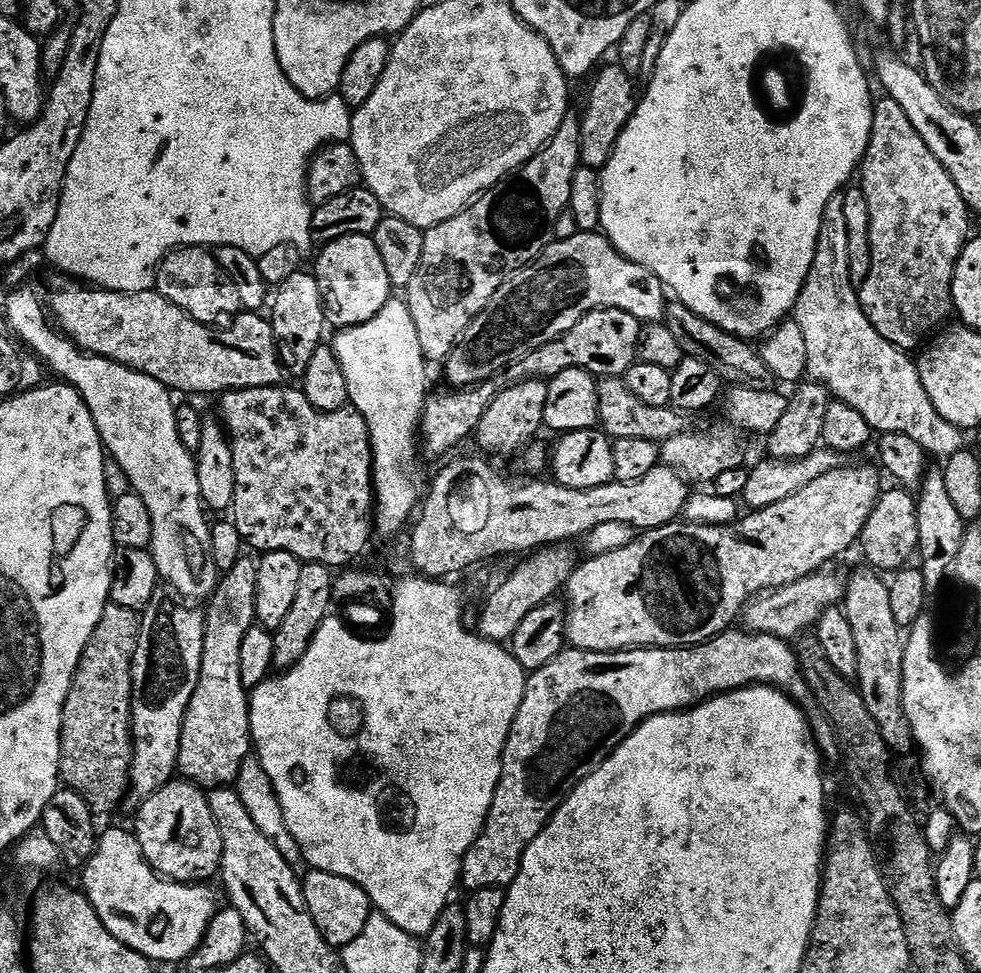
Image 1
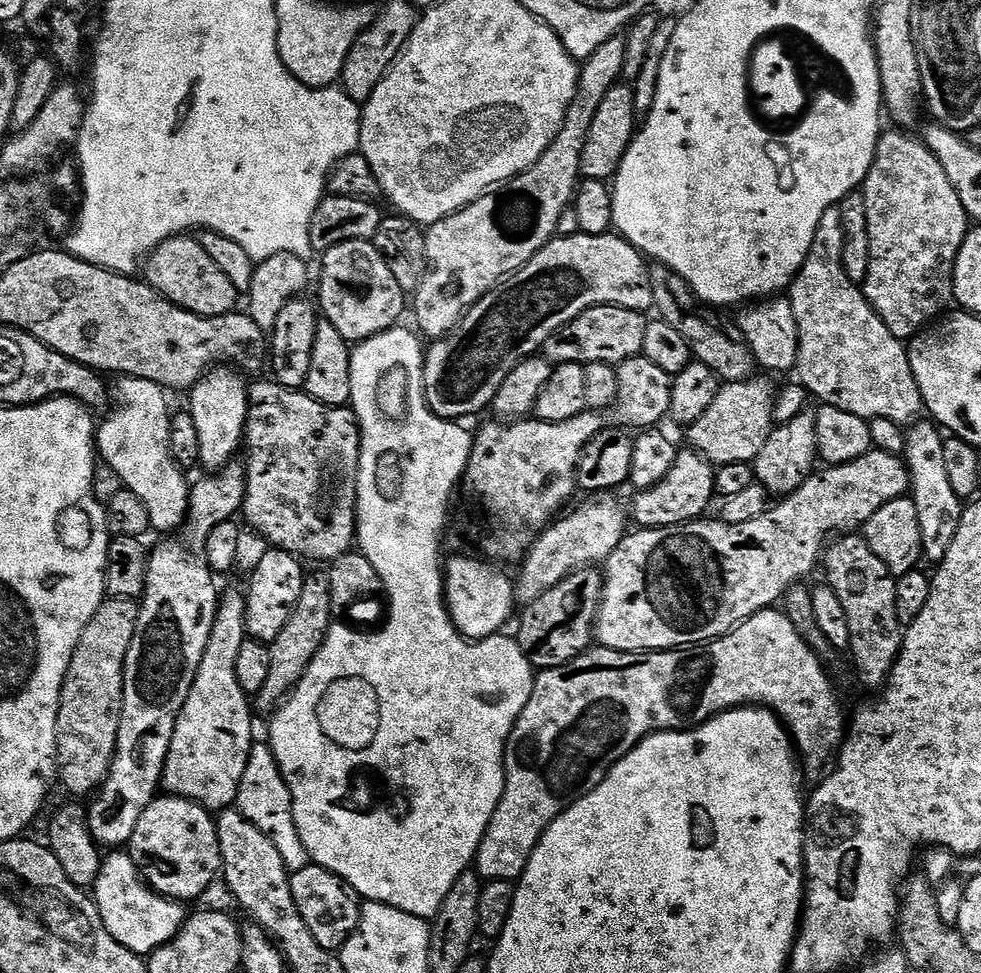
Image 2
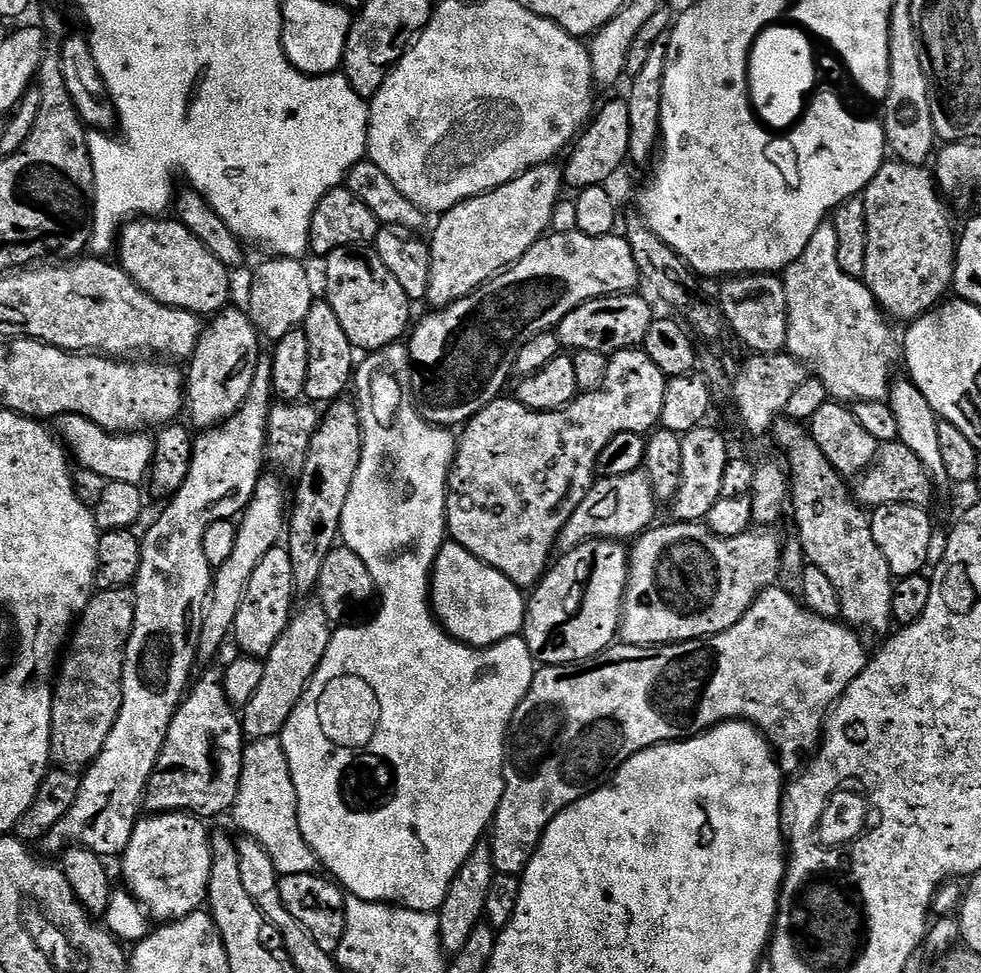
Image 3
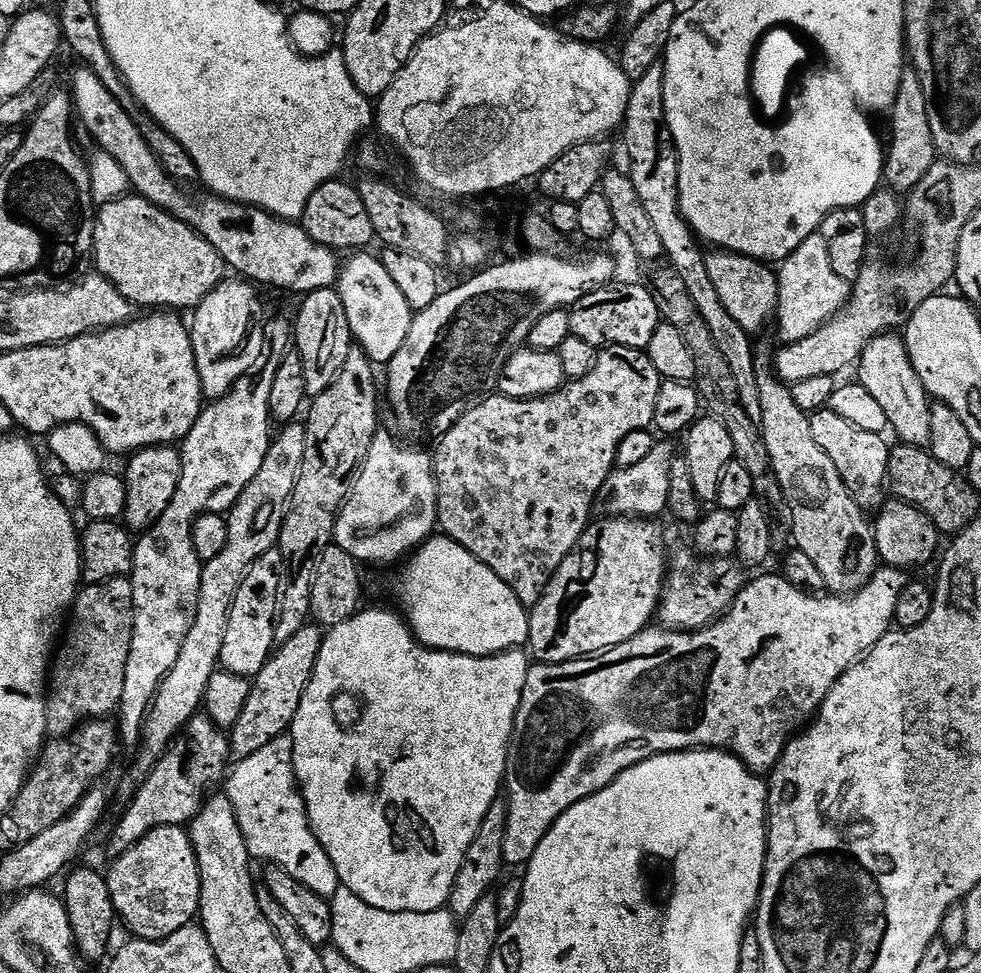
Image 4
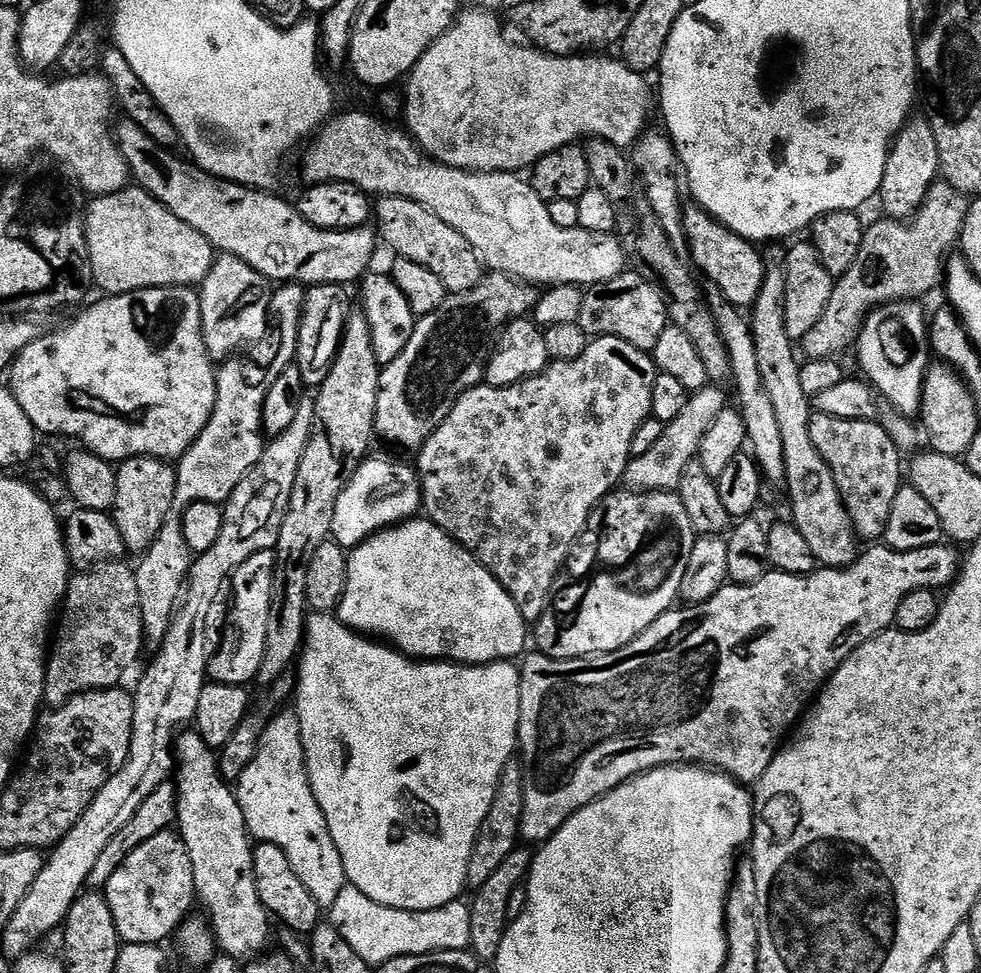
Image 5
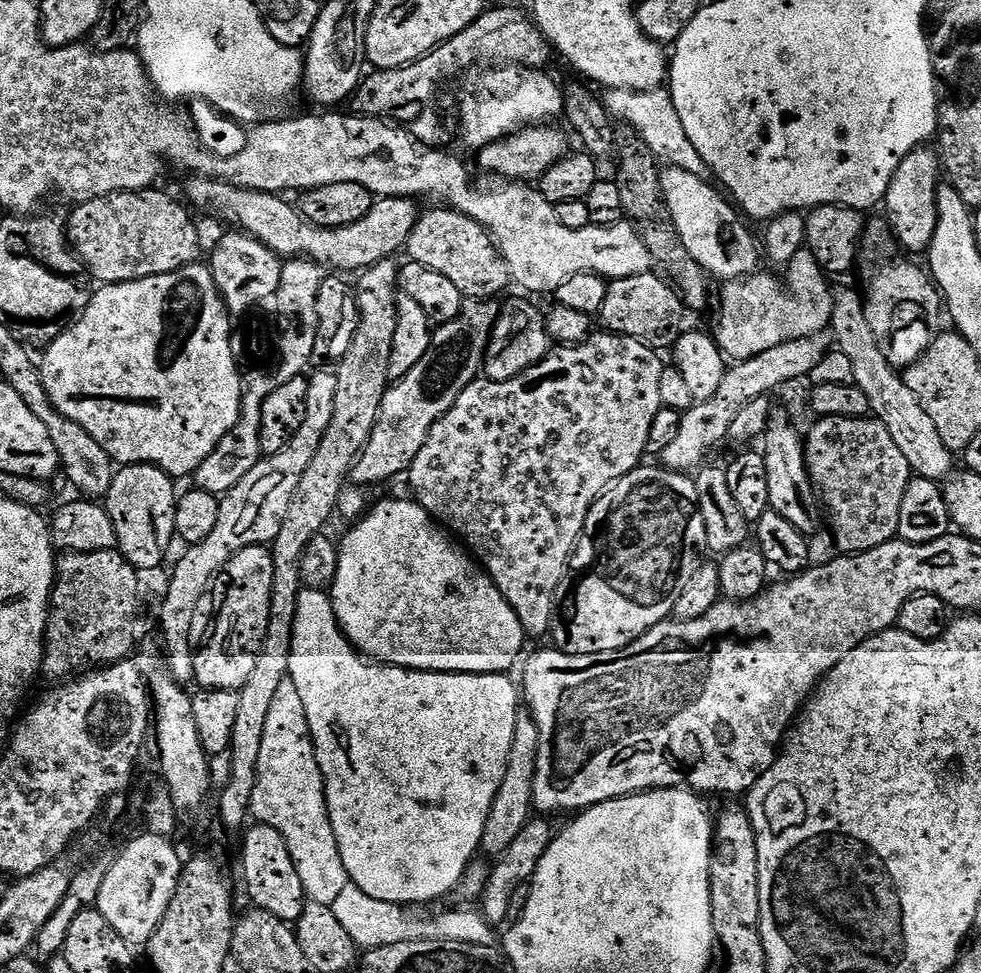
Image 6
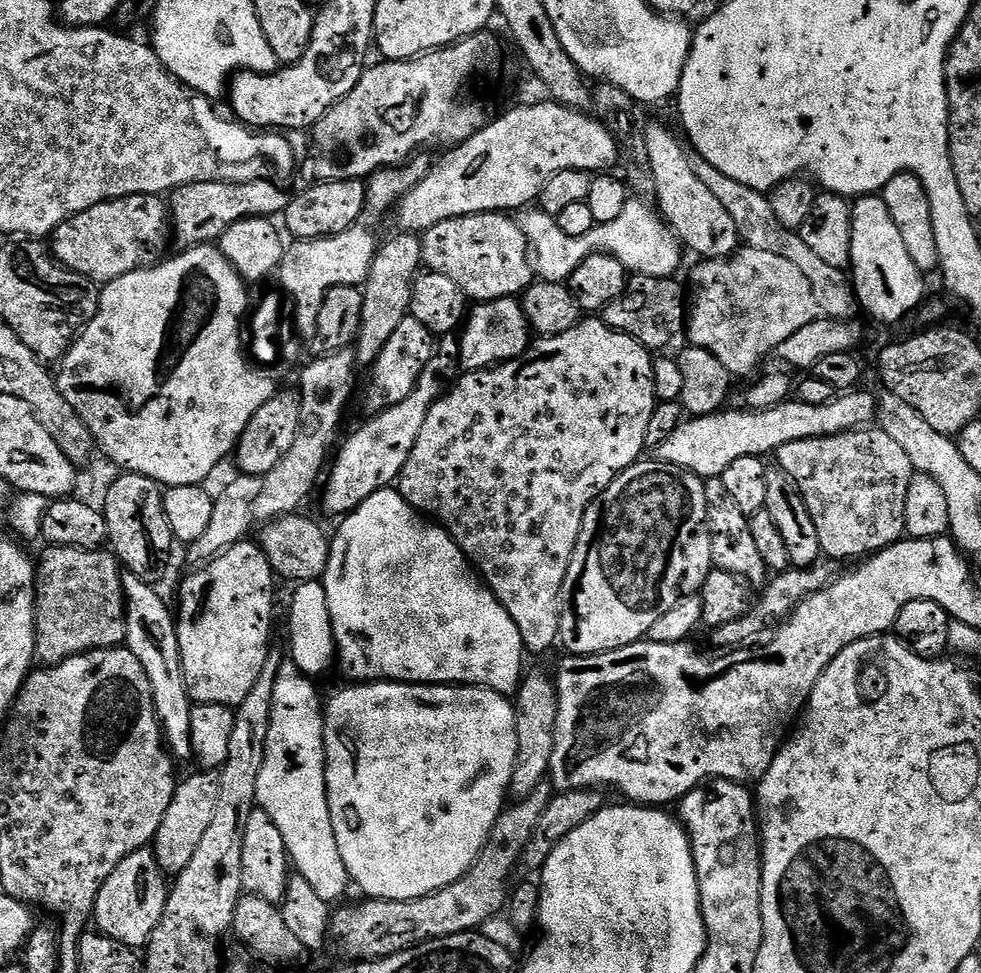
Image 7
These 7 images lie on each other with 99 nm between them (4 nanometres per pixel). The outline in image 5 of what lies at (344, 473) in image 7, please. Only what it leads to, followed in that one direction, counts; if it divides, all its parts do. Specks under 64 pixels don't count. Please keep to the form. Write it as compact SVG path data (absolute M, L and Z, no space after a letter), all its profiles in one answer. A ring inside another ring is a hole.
M488 274L483 280L465 292L449 295L445 305L431 316L423 317L412 332L406 350L393 360L383 365L380 374L380 393L376 407L375 435L380 436L388 444L396 448L412 448L418 450L446 422L450 410L472 388L479 388L485 383L488 374L488 363L492 351L496 349L496 341L501 332L512 323L527 317L536 307L538 292L513 277L503 274Z

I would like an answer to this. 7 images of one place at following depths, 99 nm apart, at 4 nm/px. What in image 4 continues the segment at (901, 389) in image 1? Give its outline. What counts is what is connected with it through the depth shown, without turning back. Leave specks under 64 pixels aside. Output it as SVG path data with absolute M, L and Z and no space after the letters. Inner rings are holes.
M820 235L811 236L798 246L798 250L791 252L779 265L778 275L778 302L774 328L780 331L781 345L797 344L802 338L814 334L814 330L821 328L827 320L843 310L850 295L849 281L838 278L830 263L830 253L826 246L826 238Z

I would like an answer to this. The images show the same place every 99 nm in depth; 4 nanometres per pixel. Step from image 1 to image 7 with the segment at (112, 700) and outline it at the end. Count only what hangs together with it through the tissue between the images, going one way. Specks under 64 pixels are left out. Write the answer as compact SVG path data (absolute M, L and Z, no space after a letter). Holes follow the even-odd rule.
M70 546L45 547L40 560L36 564L36 654L41 665L61 664L66 658L77 656L90 650L99 648L118 648L126 641L126 610L124 609L124 572L122 565L115 555L108 550L97 550L95 548L71 548Z

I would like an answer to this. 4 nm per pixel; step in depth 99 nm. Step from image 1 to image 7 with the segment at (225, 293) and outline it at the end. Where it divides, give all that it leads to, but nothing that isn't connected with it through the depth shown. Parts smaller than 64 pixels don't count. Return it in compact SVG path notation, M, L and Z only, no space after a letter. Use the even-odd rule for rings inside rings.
M159 195L123 196L117 200L107 200L98 206L90 206L90 210L66 218L50 233L53 256L64 268L82 274L87 280L100 286L122 278L122 274L130 274L134 270L145 267L153 258L163 257L164 247L170 244L170 208L165 201L163 204L160 200L163 199Z

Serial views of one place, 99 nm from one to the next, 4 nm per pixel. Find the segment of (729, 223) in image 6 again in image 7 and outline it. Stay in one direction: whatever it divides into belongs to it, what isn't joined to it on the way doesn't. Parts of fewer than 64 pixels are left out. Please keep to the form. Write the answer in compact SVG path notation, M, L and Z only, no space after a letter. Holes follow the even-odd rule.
M655 122L649 123L646 130L647 171L652 172L659 215L680 237L680 243L687 251L689 248L690 251L697 252L697 257L706 260L726 260L741 247L738 226L734 226L734 218L730 218L730 213L722 207L718 198L714 198L714 193L703 184L702 178L694 174L689 149L685 141L677 136L666 125Z

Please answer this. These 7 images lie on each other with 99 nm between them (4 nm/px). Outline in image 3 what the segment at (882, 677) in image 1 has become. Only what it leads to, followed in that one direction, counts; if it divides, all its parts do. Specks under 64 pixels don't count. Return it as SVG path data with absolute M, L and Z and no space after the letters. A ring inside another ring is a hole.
M780 418L772 425L770 436L771 439L776 439L777 446L784 451L786 479L790 485L790 512L792 508L792 516L796 519L795 535L802 542L805 561L818 566L818 570L823 570L826 578L830 578L830 582L834 585L834 590L838 590L843 623L861 634L884 631L887 633L889 631L887 628L893 627L894 624L892 618L894 577L890 566L886 566L882 550L878 550L878 542L874 542L871 519L866 515L865 509L850 495L849 485L848 488L844 485L847 484L845 477L839 476L834 466L826 462L826 454L818 450L818 442L812 440L809 429L803 423Z

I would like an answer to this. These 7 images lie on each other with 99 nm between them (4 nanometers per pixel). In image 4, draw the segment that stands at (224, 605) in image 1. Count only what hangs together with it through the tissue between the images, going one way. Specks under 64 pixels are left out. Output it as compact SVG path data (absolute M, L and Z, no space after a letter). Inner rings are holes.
M203 714L190 718L188 725L164 751L160 761L139 783L137 788L140 789L133 794L128 809L121 814L112 832L112 841L108 844L109 857L126 854L126 850L142 842L146 834L159 828L191 825L193 818L200 813L206 797L215 789L212 787L225 783L229 768L230 749L225 729L218 727L210 717Z

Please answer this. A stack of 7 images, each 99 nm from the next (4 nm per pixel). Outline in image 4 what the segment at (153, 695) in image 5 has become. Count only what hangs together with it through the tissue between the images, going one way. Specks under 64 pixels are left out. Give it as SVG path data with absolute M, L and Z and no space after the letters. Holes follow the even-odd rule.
M293 422L281 432L284 433L277 440L275 437L269 443L268 453L266 458L262 458L262 467L259 468L258 474L254 474L250 486L242 490L238 502L231 512L227 513L226 550L222 550L218 558L203 561L198 604L192 616L192 625L186 634L186 642L182 642L182 654L178 654L174 670L170 670L170 674L160 684L156 699L152 701L152 708L144 722L144 732L140 735L140 757L132 768L132 776L136 782L144 780L160 761L164 751L188 725L190 718L194 718L201 711L206 682L210 682L210 674L220 668L222 638L226 634L228 612L232 608L233 598L238 594L238 586L242 586L242 578L246 578L253 562L262 558L262 554L273 551L280 543L284 515L288 513L288 503L292 500L294 486L300 477L302 458L306 454L303 423Z

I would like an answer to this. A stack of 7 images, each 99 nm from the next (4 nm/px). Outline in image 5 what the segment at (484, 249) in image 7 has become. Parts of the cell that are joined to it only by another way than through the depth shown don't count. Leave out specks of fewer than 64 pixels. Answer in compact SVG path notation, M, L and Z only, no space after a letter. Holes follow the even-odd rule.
M385 196L375 201L374 220L383 243L385 240L393 248L396 256L410 258L410 262L418 262L418 266L434 270L434 274L442 278L449 293L465 292L478 286L478 282L484 279L484 261L476 253L474 246L470 246L470 242L466 242L466 238L462 238L462 234L458 234L454 226L446 226L446 222L438 218L438 214L426 210L426 206L410 198Z

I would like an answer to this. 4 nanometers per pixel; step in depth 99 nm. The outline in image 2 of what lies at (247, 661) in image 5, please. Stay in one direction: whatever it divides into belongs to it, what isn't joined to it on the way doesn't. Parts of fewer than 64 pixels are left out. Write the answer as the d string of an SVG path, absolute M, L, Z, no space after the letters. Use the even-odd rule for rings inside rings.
M269 547L268 552L260 556L256 569L252 572L252 581L246 587L246 630L253 640L271 645L278 638L282 626L290 622L294 606L298 606L298 597L302 595L302 582L306 575L301 557L287 552L284 548Z

